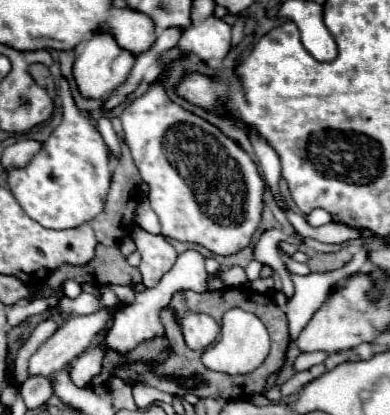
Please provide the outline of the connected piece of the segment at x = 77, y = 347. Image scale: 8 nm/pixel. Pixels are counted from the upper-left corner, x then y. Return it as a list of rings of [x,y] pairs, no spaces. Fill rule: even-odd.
[[[99,310],[89,316],[69,318],[53,336],[49,336],[39,350],[29,358],[29,374],[51,376],[71,364],[83,350],[87,350],[99,330],[107,324],[109,312]]]

